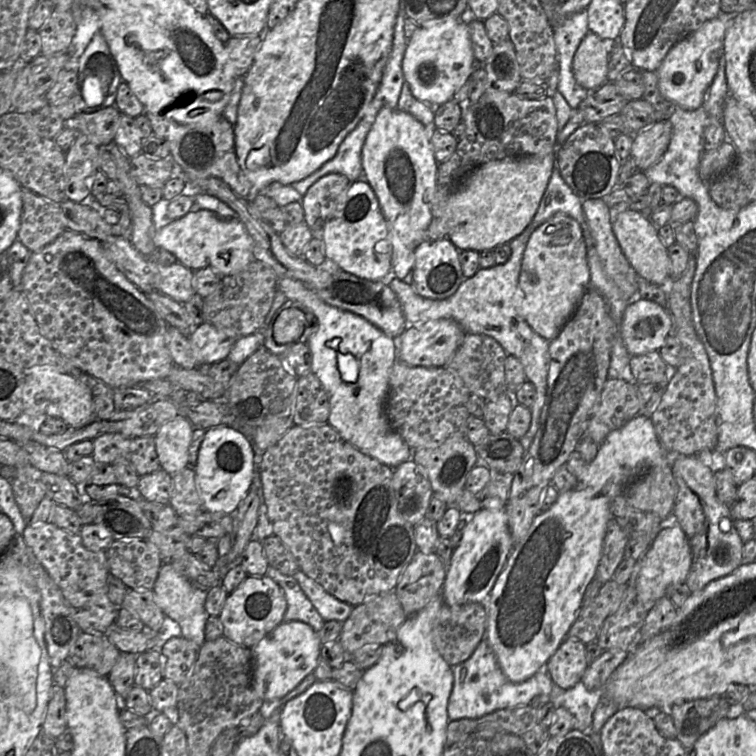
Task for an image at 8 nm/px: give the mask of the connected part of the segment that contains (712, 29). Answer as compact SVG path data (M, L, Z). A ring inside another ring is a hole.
M719 14L670 48L656 70L658 88L665 98L686 110L695 110L703 105L706 92L717 73L723 55L725 33L734 15L736 14Z

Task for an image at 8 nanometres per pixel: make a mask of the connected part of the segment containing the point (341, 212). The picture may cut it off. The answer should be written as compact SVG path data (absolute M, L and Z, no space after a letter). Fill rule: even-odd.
M364 178L349 184L319 236L326 260L336 263L342 271L370 281L382 281L392 274L389 226L373 189Z

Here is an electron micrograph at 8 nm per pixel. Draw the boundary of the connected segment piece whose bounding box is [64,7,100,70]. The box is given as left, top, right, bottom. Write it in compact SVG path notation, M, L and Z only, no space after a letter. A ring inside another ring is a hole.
M91 7L83 8L75 35L66 51L69 54L69 60L64 70L77 69L77 62L80 56L83 54L97 31L100 31L99 16Z

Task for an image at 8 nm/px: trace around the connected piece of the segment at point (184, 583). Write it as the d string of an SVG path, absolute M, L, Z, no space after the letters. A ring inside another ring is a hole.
M163 562L153 588L154 601L165 617L175 621L181 627L182 636L199 648L206 641L205 627L209 617L205 610L206 592L194 587L170 562Z

